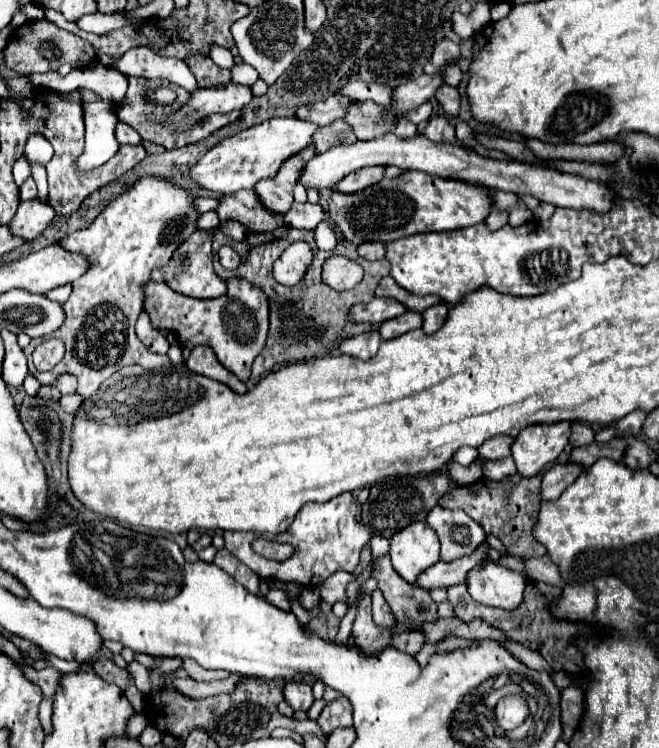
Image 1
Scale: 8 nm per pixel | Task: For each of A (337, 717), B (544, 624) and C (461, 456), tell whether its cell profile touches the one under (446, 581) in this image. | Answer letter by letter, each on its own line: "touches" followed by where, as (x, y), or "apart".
A: apart
B: touches (455, 584)
C: apart

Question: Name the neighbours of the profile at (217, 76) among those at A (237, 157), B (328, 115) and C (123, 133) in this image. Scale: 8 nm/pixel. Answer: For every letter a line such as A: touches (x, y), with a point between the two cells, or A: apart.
A: apart
B: apart
C: apart

